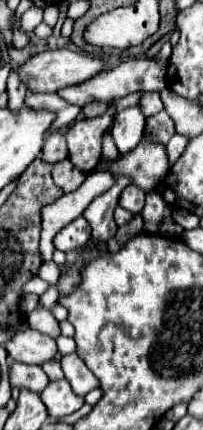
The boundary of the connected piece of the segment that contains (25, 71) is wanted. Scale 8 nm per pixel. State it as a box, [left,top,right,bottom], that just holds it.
[18,49,106,93]

